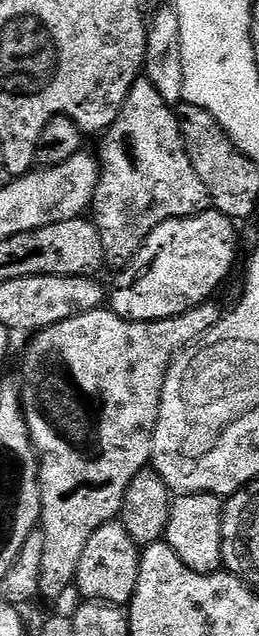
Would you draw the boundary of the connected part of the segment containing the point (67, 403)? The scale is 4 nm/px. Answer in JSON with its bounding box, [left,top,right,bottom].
[21,300,221,599]

